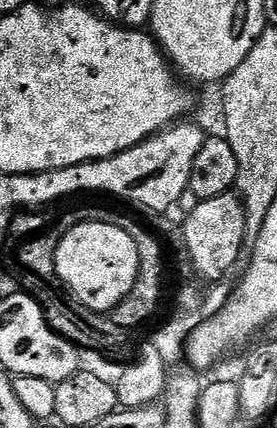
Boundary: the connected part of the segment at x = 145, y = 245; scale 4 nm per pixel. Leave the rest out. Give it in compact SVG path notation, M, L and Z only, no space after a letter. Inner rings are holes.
M83 207L80 211L67 211L59 219L59 224L52 226L50 229L26 240L22 244L23 247L17 253L17 263L20 268L26 265L33 267L33 277L41 271L41 267L45 267L49 261L55 261L55 250L61 241L61 237L65 237L65 233L69 233L69 229L73 229L79 223L104 223L105 225L117 225L117 229L121 229L129 236L133 245L137 245L137 261L139 268L137 269L137 281L133 285L133 289L124 299L115 306L115 310L110 312L110 326L118 329L120 332L128 333L134 327L139 327L142 323L147 323L159 311L159 302L163 299L163 247L159 244L159 239L151 231L146 231L141 224L135 219L130 219L127 215L122 215L119 211L110 211L107 207Z

